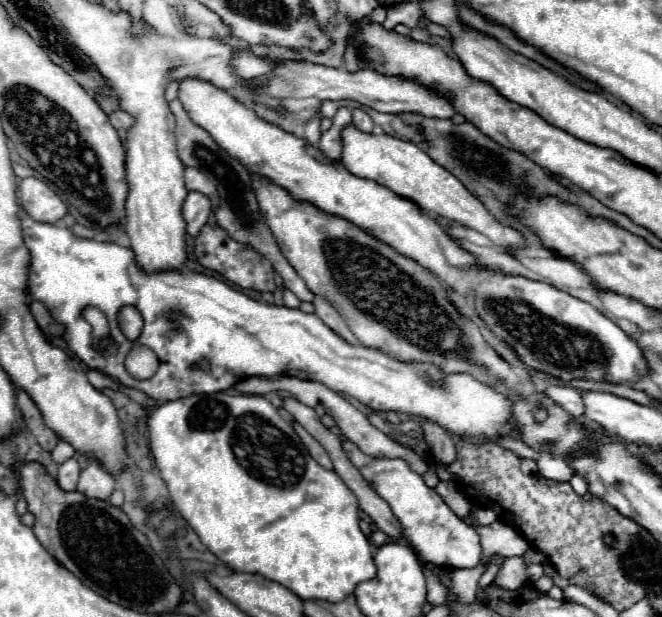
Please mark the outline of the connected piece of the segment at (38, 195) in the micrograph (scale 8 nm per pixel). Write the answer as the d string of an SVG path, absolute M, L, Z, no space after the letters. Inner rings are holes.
M22 178L18 204L36 222L58 222L66 214L64 202L38 178Z

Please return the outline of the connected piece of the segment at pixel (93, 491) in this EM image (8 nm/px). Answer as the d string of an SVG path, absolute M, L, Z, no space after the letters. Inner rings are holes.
M90 460L90 464L82 470L78 480L78 492L82 492L88 498L108 500L114 492L114 476L104 470L96 460Z

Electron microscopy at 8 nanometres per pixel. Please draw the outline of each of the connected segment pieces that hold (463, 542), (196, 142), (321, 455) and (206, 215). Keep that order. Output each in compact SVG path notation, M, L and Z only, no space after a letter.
M350 440L344 442L344 450L348 452L352 464L362 472L364 480L368 480L368 484L388 502L388 506L392 508L392 514L400 520L404 536L408 536L410 548L414 548L414 552L416 552L420 562L434 564L434 566L448 568L448 570L474 568L474 566L480 566L484 562L486 564L502 566L504 556L492 554L490 558L484 558L480 536L478 536L476 528L472 524L460 520L444 504L444 500L436 494L436 490L428 488L424 484L422 476L412 472L406 466L404 460L400 460L400 458L394 458L394 460L388 460L388 458L376 458L376 460L368 458Z
M172 100L170 104L170 112L174 114L174 120L176 120L176 144L178 144L178 156L180 160L186 164L186 166L194 166L198 170L202 170L210 180L214 180L214 184L218 186L218 192L220 192L220 206L218 210L214 212L214 222L224 230L228 232L228 236L232 236L232 240L236 242L242 242L246 246L250 246L252 250L256 250L262 258L270 260L272 268L276 274L282 276L284 280L284 286L294 292L302 302L312 302L314 300L314 294L306 288L304 280L296 274L296 270L288 264L288 260L284 258L284 254L280 252L278 244L276 244L276 238L272 236L272 230L268 228L262 212L260 212L260 206L258 206L258 200L256 200L256 194L254 194L254 188L252 188L252 174L232 156L228 156L212 138L208 132L204 132L202 128L198 128L186 114L186 110L182 108L182 104L178 100Z
M294 424L294 430L296 430L296 434L300 436L300 440L304 442L304 446L308 448L310 456L312 456L320 466L324 466L326 470L332 470L332 460L330 460L330 456L324 452L324 448L322 448L304 428L300 428L300 424Z
M190 192L186 202L184 202L184 208L182 208L182 214L184 214L184 220L188 224L188 234L192 238L196 238L200 234L200 228L210 220L214 212L214 204L208 196L204 196L202 192Z

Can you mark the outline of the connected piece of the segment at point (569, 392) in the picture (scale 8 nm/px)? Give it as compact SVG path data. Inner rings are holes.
M550 386L550 388L546 388L546 394L556 404L560 404L566 412L570 412L574 418L582 418L584 402L582 402L582 396L580 396L580 392L576 388L570 388L570 386Z

